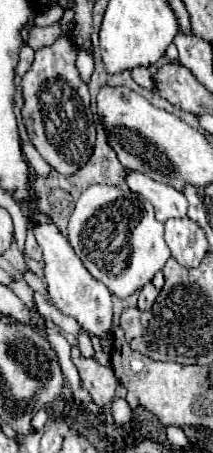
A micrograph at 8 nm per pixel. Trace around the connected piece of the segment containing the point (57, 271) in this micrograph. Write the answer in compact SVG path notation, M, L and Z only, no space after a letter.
M34 211L32 219L36 221L36 239L44 253L44 281L48 285L50 301L64 313L74 317L80 327L88 335L96 335L98 339L108 339L112 335L112 295L104 283L98 283L76 257L74 249L70 247L68 239L62 237L58 227L50 221L48 215Z

